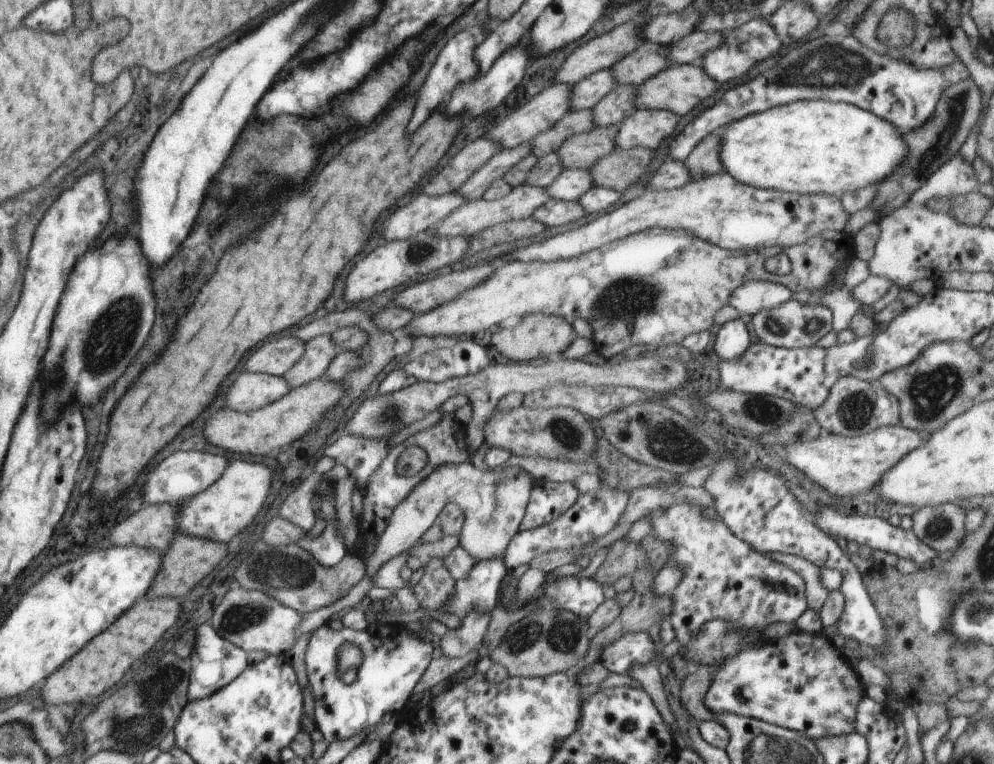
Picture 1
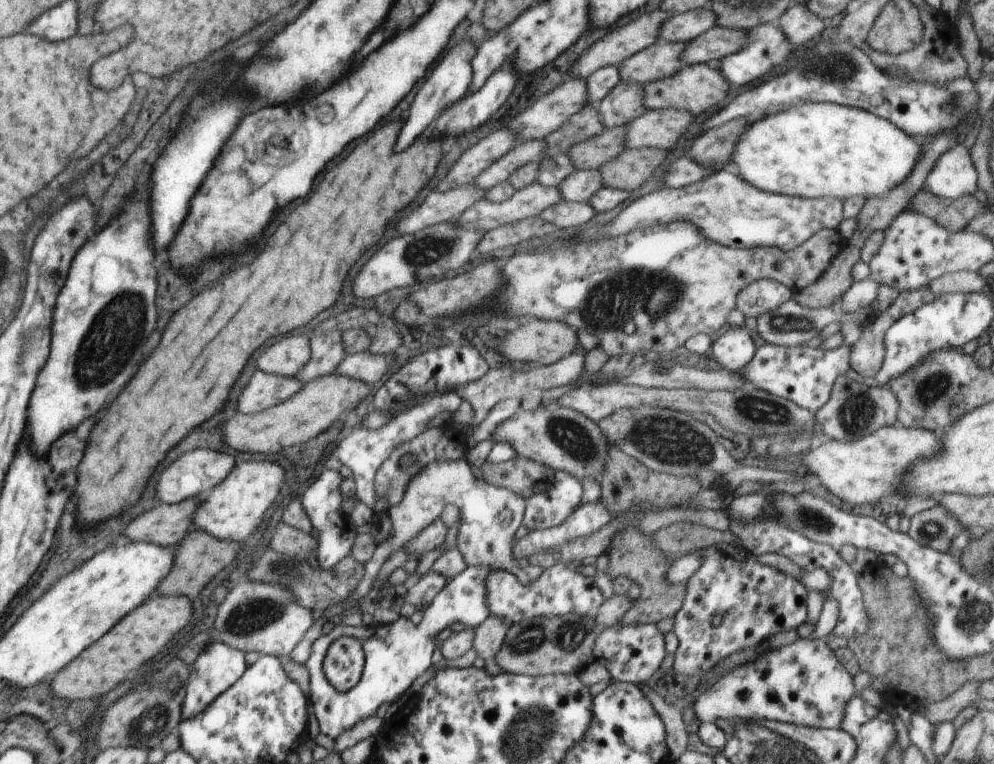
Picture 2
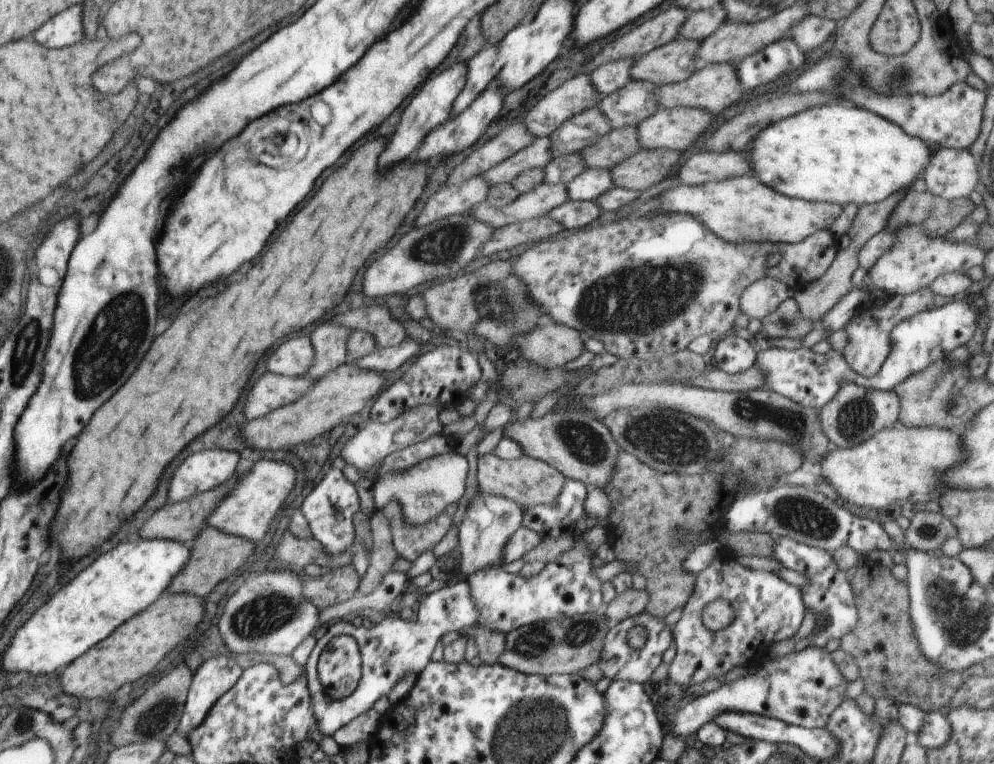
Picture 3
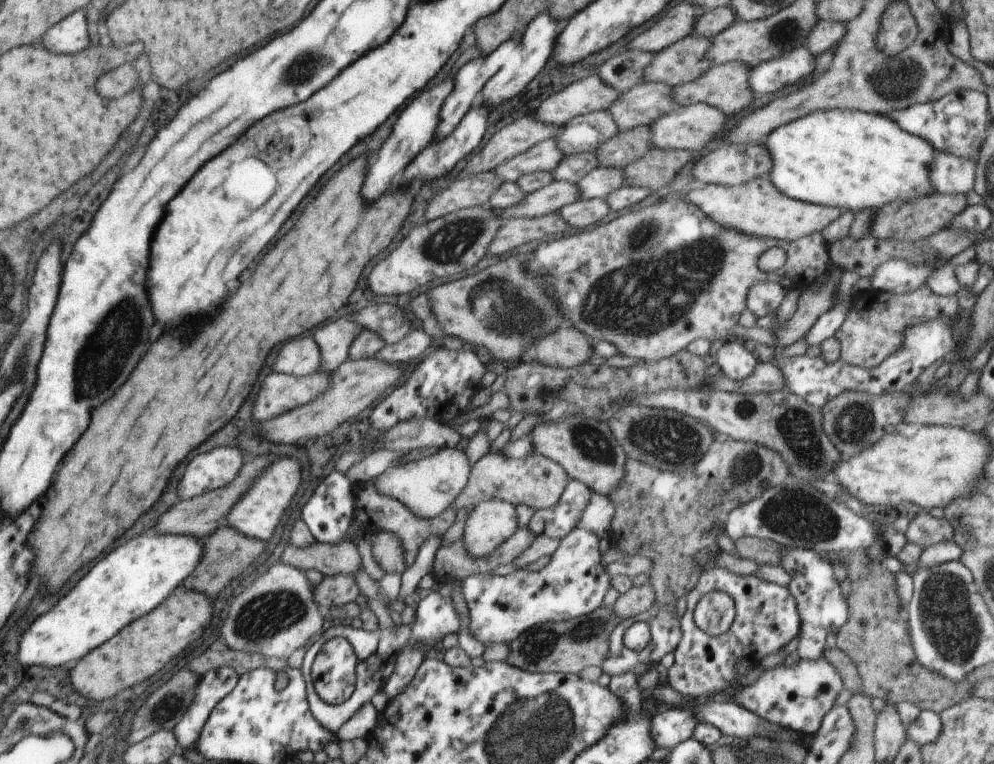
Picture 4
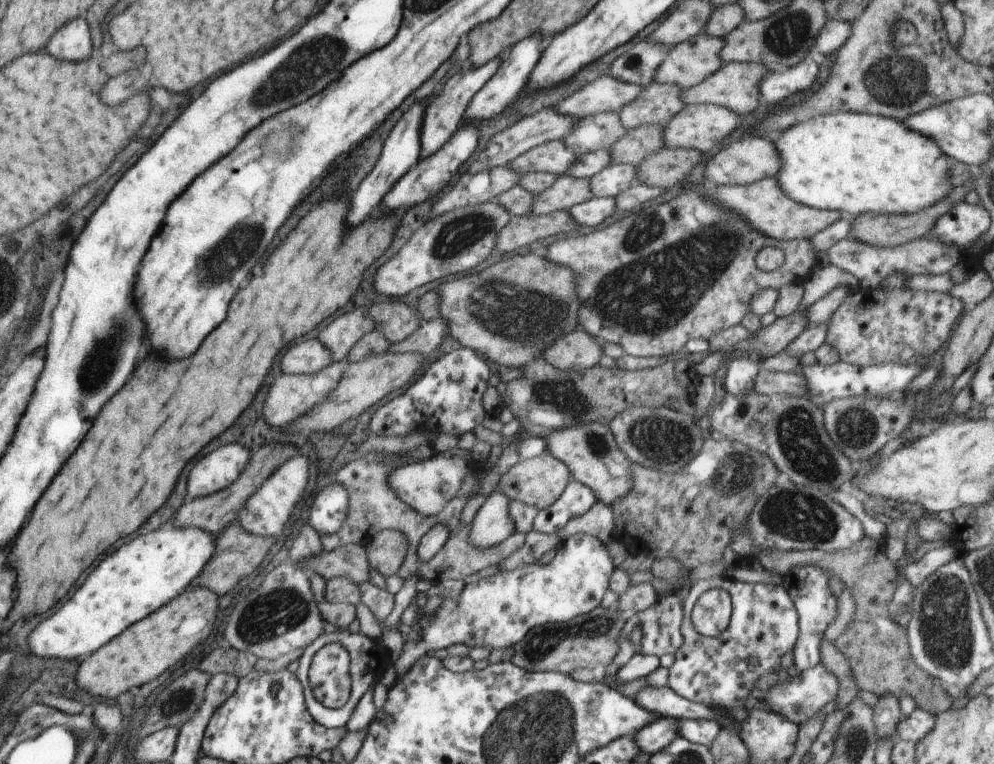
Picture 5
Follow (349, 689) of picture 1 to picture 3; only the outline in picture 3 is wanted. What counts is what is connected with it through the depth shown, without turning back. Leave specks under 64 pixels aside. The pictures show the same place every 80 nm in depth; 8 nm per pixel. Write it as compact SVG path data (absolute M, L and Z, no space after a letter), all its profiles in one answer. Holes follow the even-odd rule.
M466 579L460 580L452 587L431 592L417 607L416 621L386 617L382 622L371 627L363 624L356 627L350 620L331 623L322 638L316 641L305 664L305 676L311 698L313 716L323 736L332 736L339 728L348 724L353 718L365 713L381 696L388 696L397 682L408 672L420 674L430 661L442 636L447 632L460 632L462 628L477 623L478 611ZM350 635L357 640L361 654L361 675L355 691L343 700L332 700L324 691L316 672L318 657L326 644L335 636Z

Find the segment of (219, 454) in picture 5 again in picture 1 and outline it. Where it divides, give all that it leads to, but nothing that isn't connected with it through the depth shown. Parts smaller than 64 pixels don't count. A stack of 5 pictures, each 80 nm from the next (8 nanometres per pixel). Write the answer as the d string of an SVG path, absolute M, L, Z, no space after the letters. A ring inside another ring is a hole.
M218 451L212 454L210 452L176 452L150 472L144 486L144 500L154 504L180 506L214 485L223 476L228 466L228 460L224 456L218 456Z

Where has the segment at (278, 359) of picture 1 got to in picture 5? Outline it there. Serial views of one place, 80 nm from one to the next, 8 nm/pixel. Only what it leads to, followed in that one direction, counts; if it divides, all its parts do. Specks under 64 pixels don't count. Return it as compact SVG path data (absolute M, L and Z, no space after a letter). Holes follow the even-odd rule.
M318 338L294 344L282 358L282 372L294 375L319 373L333 363L333 354Z

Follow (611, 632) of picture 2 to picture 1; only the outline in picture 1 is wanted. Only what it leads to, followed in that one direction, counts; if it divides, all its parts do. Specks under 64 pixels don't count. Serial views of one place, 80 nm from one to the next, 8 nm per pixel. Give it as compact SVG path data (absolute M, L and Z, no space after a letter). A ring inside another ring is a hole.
M648 631L626 634L613 643L608 643L602 650L599 661L608 672L630 675L632 664L648 664L659 651Z

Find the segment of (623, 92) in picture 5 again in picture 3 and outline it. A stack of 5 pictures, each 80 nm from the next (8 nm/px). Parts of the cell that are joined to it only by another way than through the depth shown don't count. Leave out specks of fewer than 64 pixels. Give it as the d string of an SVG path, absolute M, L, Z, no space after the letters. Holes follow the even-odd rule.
M590 74L576 75L556 90L549 92L536 103L536 106L529 109L524 118L524 124L536 138L551 137L568 119L582 111L599 107L604 98L606 96L602 96L593 85Z

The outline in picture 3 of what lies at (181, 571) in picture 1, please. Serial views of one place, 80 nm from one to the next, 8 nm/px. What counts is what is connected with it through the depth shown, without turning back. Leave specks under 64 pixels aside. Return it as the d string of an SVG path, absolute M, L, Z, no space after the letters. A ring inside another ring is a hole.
M206 527L198 534L197 538L190 544L192 558L188 562L182 573L175 579L176 584L172 582L172 593L188 592L188 594L196 594L196 596L208 596L216 584L220 584L222 580L226 580L232 572L236 572L246 560L248 556L254 552L256 542L237 537L218 530L216 527Z

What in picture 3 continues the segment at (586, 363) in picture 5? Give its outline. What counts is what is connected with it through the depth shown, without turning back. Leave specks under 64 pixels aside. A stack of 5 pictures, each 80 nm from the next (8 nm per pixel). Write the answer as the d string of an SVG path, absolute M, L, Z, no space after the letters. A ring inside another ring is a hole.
M546 319L532 333L514 340L514 347L525 359L553 369L575 361L585 348L585 338L575 328Z

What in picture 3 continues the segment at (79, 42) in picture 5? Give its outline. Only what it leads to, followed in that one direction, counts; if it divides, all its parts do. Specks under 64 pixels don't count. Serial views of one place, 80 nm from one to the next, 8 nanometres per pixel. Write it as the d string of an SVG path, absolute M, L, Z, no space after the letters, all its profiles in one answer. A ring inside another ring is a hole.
M82 5L72 6L68 14L60 14L58 18L48 21L48 26L42 26L40 34L36 34L36 42L44 42L44 46L64 48L82 42L84 30L84 10Z

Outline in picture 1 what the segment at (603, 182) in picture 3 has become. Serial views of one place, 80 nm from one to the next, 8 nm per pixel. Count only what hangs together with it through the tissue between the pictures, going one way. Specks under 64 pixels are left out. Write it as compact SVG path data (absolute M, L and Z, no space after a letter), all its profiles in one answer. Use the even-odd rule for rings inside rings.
M564 169L546 189L552 199L578 201L595 186L589 169Z

